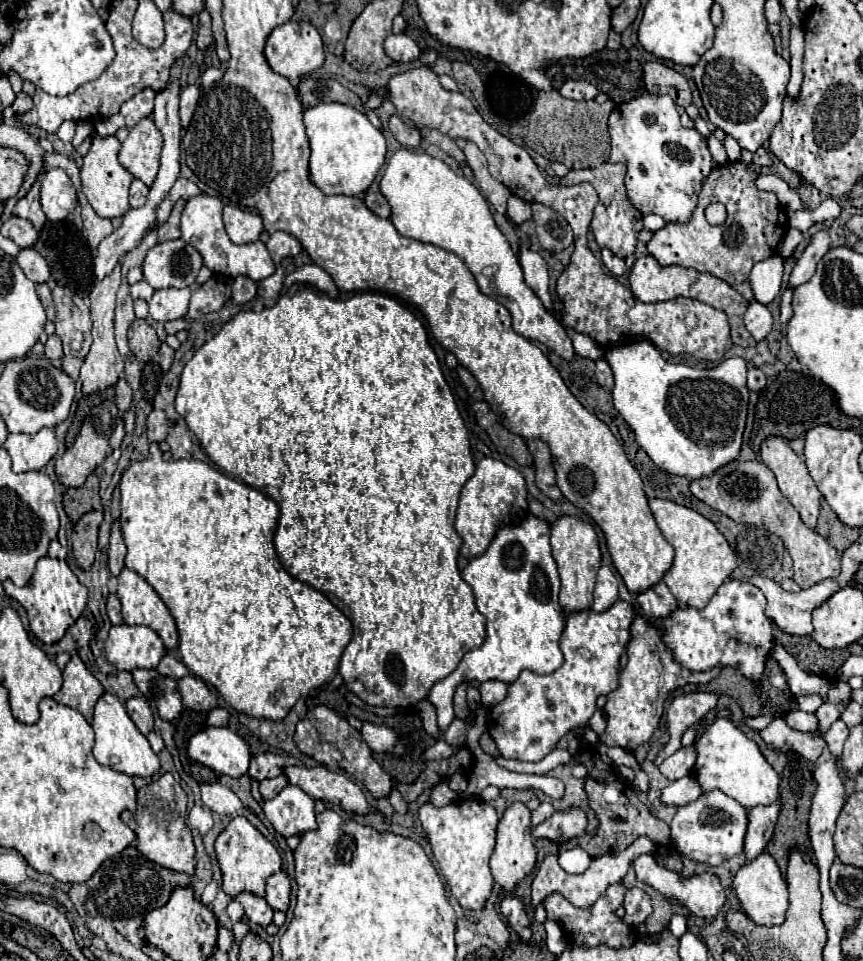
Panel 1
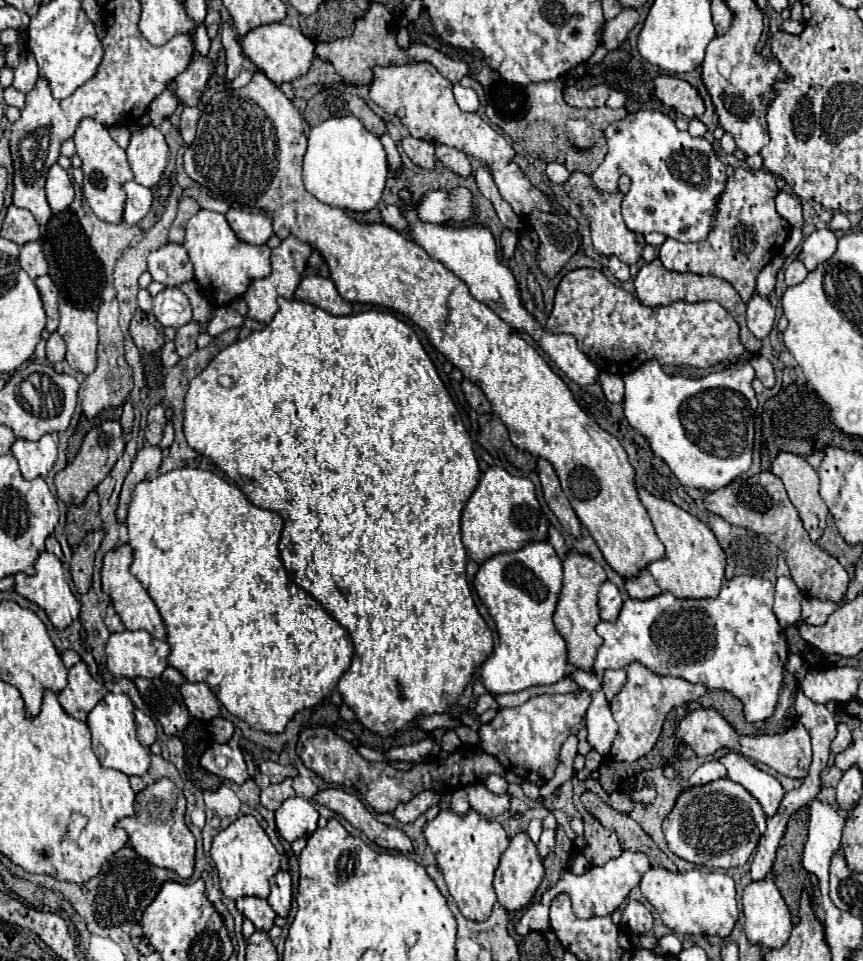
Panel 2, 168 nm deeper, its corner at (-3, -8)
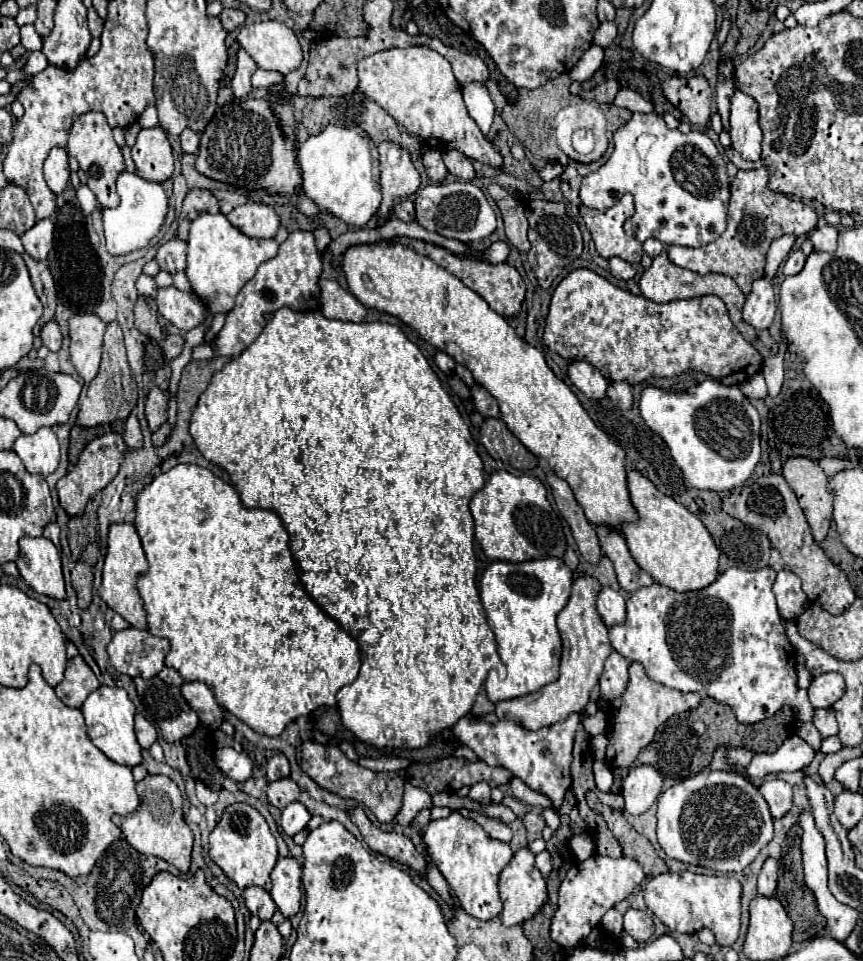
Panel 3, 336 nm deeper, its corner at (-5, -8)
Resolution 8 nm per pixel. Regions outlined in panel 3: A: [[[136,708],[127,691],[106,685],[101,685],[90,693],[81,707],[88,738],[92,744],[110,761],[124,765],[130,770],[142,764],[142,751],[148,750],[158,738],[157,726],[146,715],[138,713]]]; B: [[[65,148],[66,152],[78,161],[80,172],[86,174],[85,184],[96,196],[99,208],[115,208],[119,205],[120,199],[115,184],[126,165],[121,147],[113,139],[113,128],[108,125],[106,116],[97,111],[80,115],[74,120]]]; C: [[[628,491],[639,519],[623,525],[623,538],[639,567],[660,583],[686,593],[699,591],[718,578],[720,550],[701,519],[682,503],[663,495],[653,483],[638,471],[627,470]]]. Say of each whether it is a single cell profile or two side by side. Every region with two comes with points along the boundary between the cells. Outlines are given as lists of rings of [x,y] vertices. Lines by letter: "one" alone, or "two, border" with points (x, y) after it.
A: two, border (136, 711), (133, 719), (133, 729), (135, 738), (143, 749)
B: one
C: one

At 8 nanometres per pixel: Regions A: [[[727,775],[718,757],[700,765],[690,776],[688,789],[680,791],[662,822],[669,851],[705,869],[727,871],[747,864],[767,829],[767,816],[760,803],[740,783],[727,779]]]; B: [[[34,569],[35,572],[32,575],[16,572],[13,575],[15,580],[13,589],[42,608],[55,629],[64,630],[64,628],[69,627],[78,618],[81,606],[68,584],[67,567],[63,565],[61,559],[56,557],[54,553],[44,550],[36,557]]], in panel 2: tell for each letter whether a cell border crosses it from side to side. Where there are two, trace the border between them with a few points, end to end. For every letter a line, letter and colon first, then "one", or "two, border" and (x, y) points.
A: two, border (726, 778), (716, 778), (704, 784), (689, 786)
B: one

